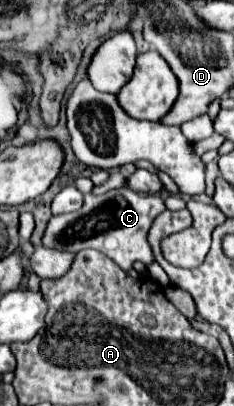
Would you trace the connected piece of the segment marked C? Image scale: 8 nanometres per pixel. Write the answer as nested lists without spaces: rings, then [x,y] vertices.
[[[128,187],[112,189],[104,195],[86,193],[82,209],[50,219],[42,243],[44,247],[74,253],[82,249],[98,249],[114,259],[124,271],[130,271],[134,261],[142,261],[148,267],[150,263],[154,263],[154,253],[148,243],[148,231],[156,215],[164,209],[166,205],[158,195],[140,195]]]

